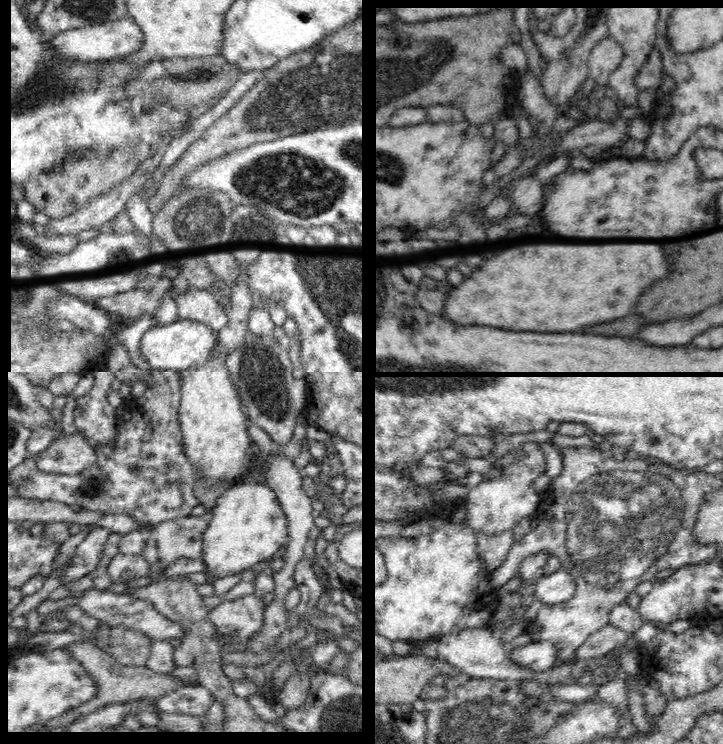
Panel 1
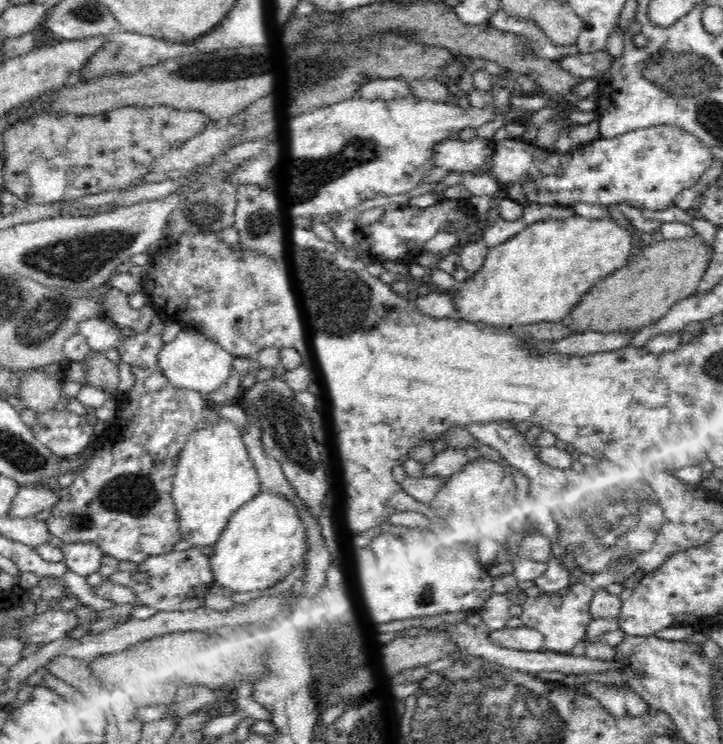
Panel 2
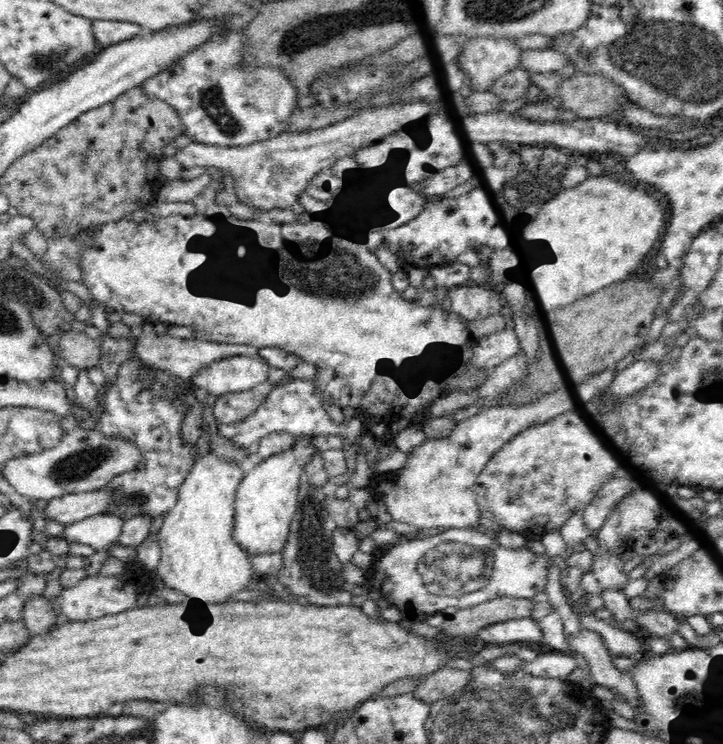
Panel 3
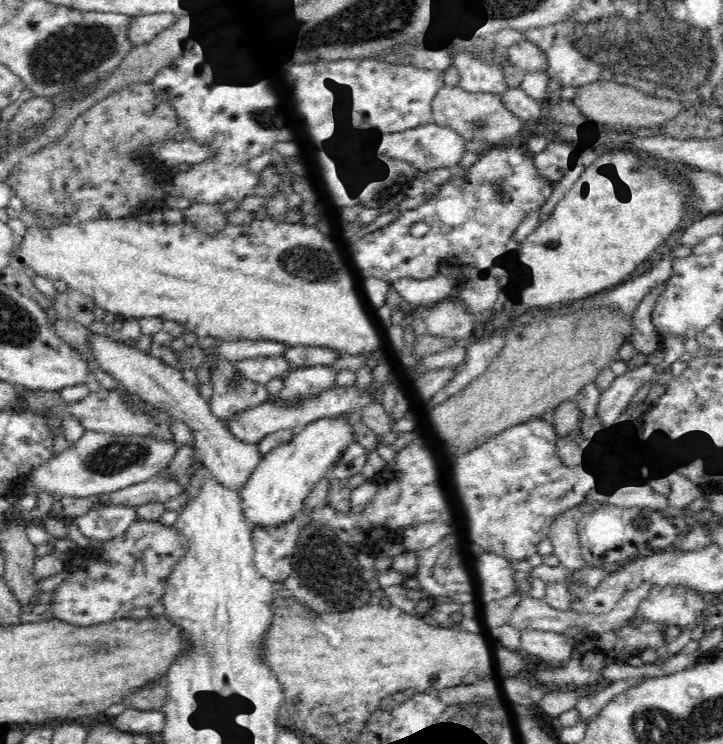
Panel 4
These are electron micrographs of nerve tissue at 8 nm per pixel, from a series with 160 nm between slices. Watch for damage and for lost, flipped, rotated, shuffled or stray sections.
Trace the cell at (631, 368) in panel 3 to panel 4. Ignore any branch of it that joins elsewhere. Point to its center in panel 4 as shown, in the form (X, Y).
(616, 399)

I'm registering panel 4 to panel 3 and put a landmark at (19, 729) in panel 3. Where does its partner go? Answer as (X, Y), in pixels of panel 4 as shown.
(20, 730)

